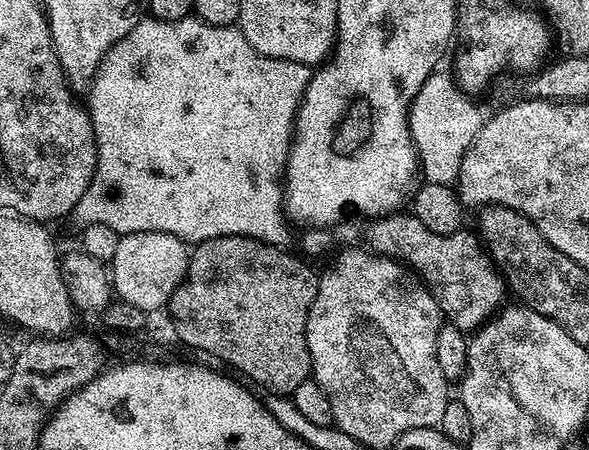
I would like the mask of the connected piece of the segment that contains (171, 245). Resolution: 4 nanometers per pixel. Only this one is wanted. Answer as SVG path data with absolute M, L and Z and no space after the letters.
M130 232L123 234L110 262L110 283L115 296L133 303L145 313L165 308L185 277L190 256L187 244L166 232Z

